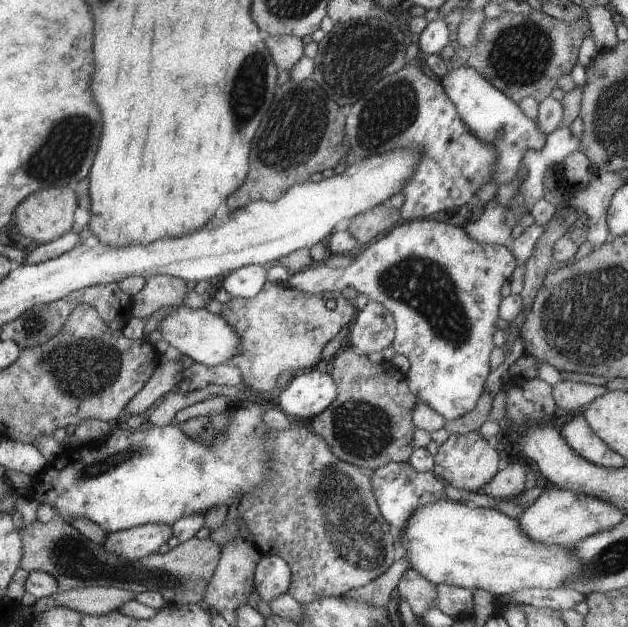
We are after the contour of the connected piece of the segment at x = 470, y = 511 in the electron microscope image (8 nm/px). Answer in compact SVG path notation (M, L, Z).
M439 498L433 503L418 507L404 523L404 528L397 536L397 543L397 551L401 549L401 553L404 553L408 567L433 586L451 584L472 590L483 589L493 597L519 592L525 588L558 592L564 579L579 569L579 562L570 556L569 548L531 541L520 529L516 518L511 519L494 508L477 507L447 498Z

